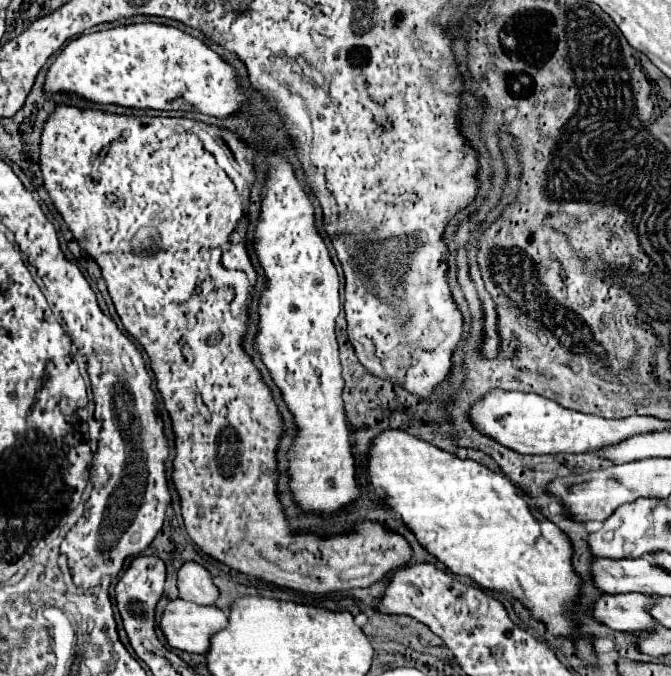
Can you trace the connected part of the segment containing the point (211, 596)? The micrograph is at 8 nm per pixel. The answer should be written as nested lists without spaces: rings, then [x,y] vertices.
[[[188,561],[178,571],[178,597],[198,605],[212,605],[218,599],[218,589],[202,565]]]

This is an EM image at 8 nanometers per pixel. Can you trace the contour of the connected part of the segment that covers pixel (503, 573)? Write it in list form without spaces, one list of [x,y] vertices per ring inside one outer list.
[[[388,429],[378,433],[368,449],[368,481],[372,487],[384,489],[386,505],[416,535],[418,543],[454,575],[466,575],[482,589],[502,591],[518,599],[526,609],[532,611],[536,619],[546,623],[550,633],[570,635],[576,639],[576,651],[580,659],[594,659],[594,647],[590,639],[576,635],[576,625],[568,621],[580,589],[580,579],[574,575],[570,565],[572,543],[552,521],[544,519],[538,509],[530,507],[520,489],[514,487],[504,475],[490,471],[472,459],[462,459],[454,453],[442,451],[406,431]]]

